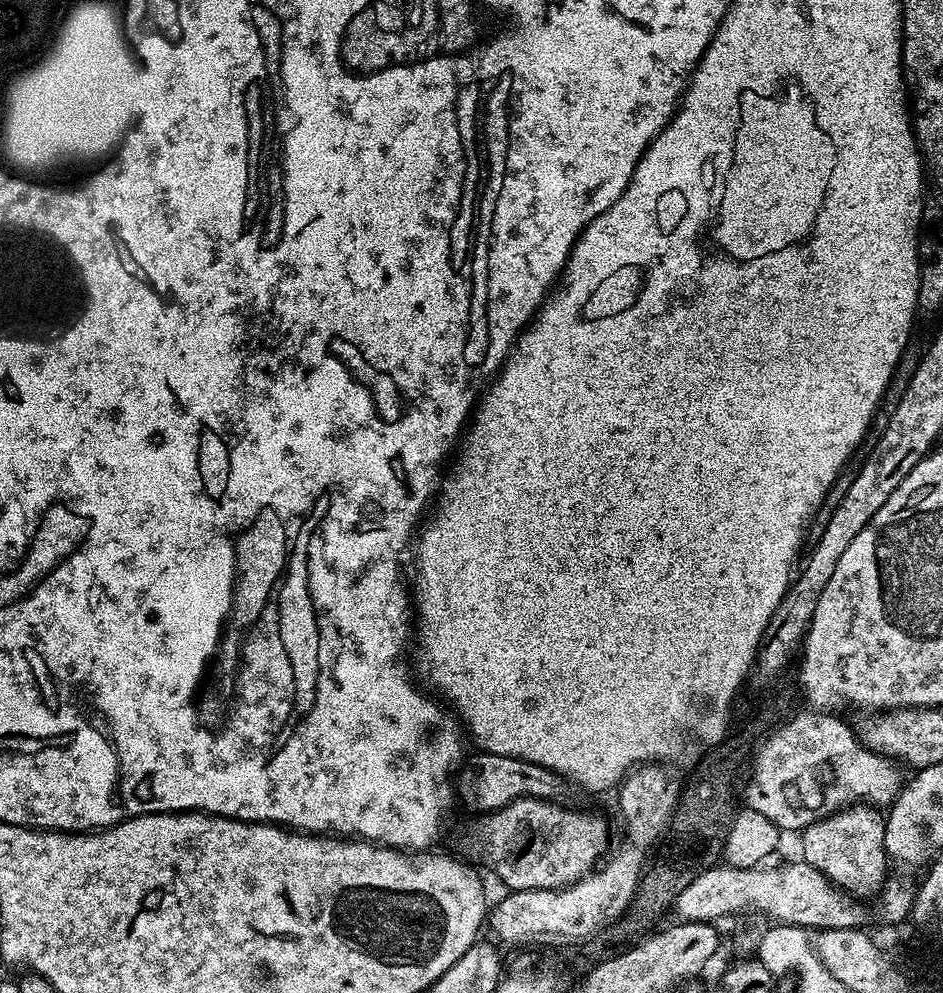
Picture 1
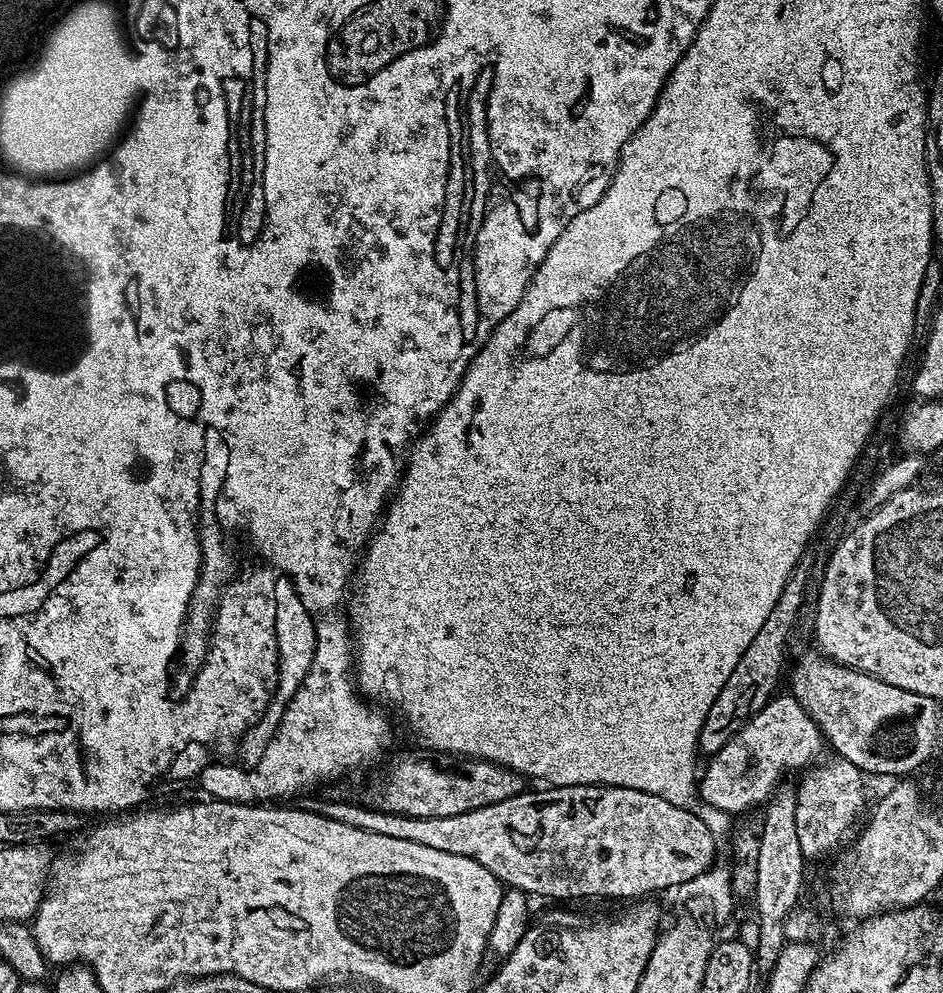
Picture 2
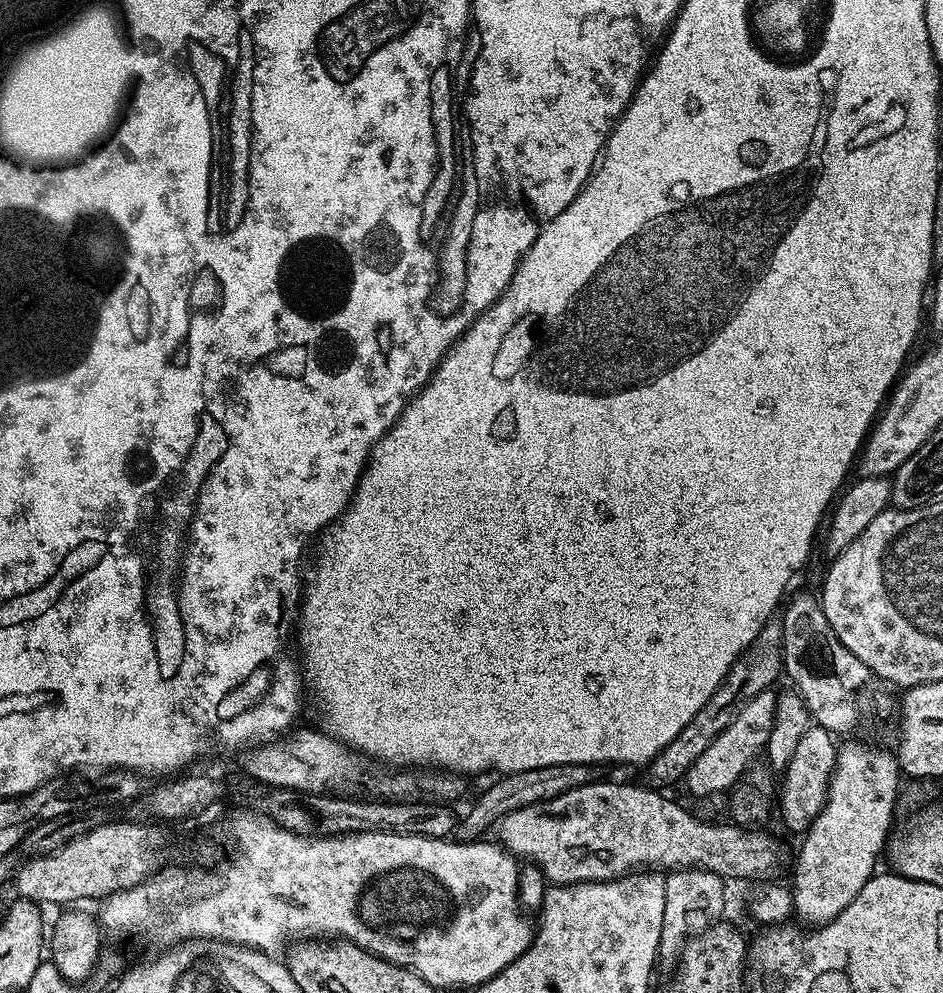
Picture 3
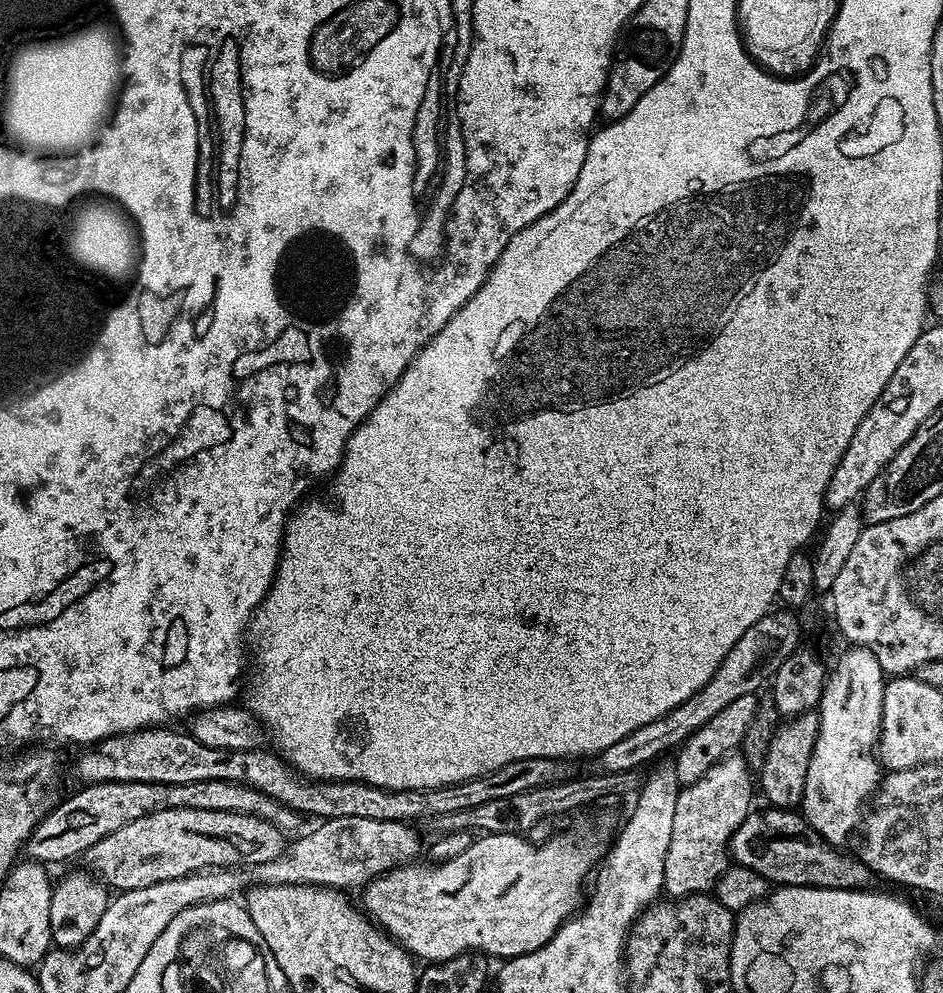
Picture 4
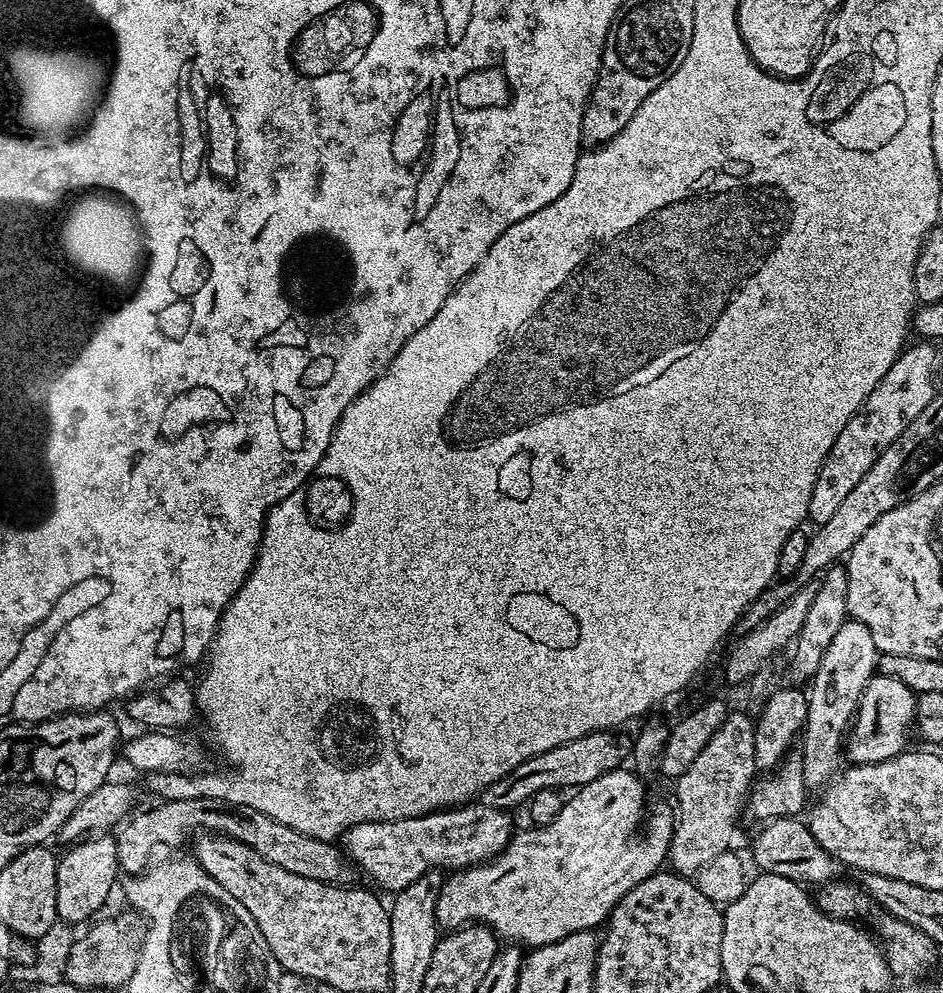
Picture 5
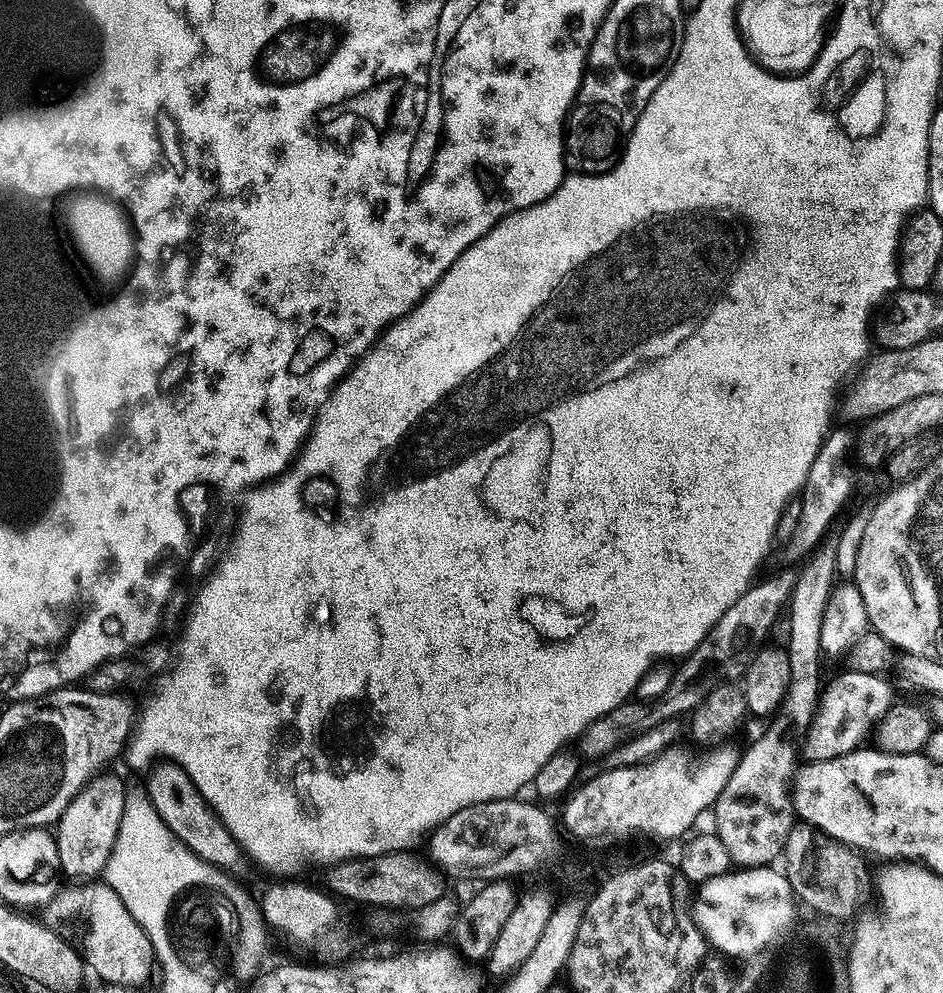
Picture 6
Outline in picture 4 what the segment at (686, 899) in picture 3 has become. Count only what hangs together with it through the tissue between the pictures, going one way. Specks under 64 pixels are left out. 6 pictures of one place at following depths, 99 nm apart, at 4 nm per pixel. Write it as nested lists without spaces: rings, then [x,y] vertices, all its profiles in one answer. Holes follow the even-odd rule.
[[[729,754],[710,766],[698,782],[681,787],[674,806],[674,826],[664,867],[664,892],[669,897],[707,893],[715,889],[720,876],[730,867],[731,838],[753,807],[754,784],[749,775],[750,769],[743,757]]]

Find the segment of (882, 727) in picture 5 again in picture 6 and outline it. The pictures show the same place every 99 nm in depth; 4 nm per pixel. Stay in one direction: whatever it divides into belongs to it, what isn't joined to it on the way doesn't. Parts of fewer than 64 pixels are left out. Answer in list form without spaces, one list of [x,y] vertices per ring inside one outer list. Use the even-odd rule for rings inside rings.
[[[851,668],[845,670],[821,691],[821,705],[804,739],[807,761],[828,761],[855,752],[867,741],[864,740],[867,736],[869,739],[876,732],[880,720],[892,708],[892,688],[884,676],[862,674]]]

